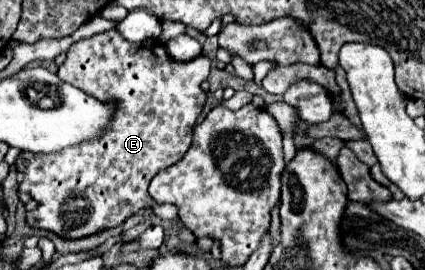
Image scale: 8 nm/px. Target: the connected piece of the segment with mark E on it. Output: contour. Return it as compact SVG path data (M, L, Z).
M110 29L74 43L66 53L66 61L58 67L58 77L102 103L116 103L116 111L112 113L112 121L108 123L104 135L98 137L96 143L84 141L50 154L20 153L16 169L24 173L24 181L18 185L18 189L30 193L32 199L38 201L38 207L26 213L26 223L36 229L52 231L64 239L82 239L104 229L118 227L146 207L150 207L157 217L176 222L177 207L156 203L148 195L148 185L158 171L178 163L190 149L194 123L206 103L206 93L200 89L200 83L208 79L208 73L210 59L204 55L188 63L180 63L168 55L160 41L150 39L144 43L130 43L118 33L118 29Z

